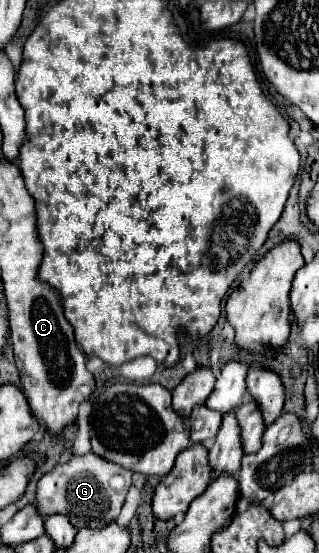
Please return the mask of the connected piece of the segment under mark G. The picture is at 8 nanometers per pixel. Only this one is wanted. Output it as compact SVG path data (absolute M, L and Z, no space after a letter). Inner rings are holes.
M93 452L71 456L67 462L57 464L37 482L37 510L43 516L65 514L69 520L73 520L75 528L105 526L121 512L127 490L131 486L131 474L131 470L121 468L119 464L113 464Z

